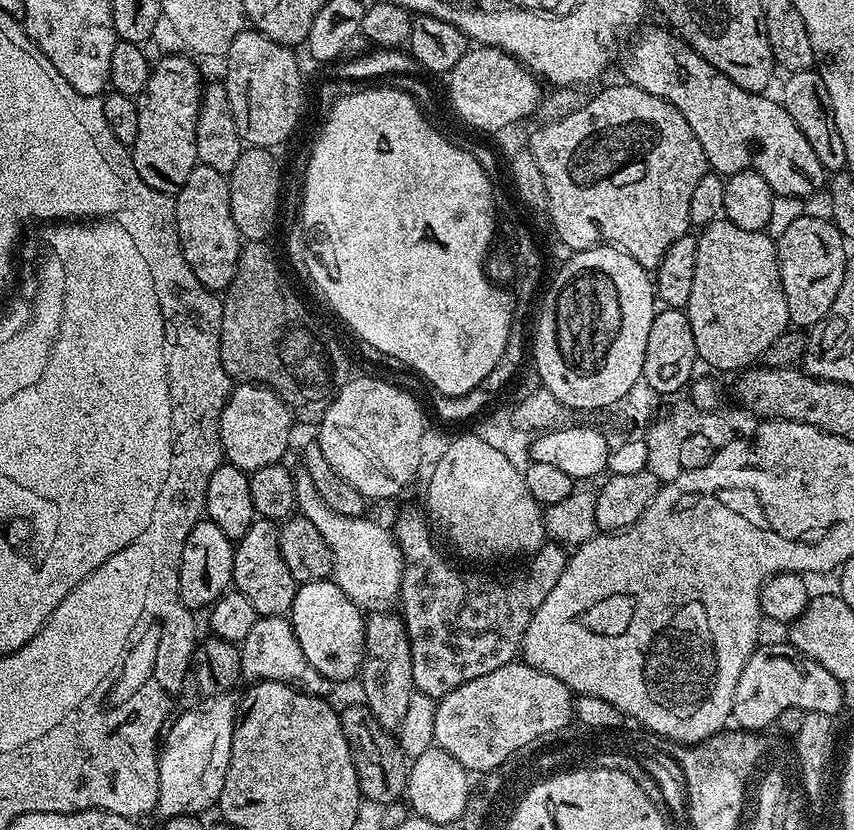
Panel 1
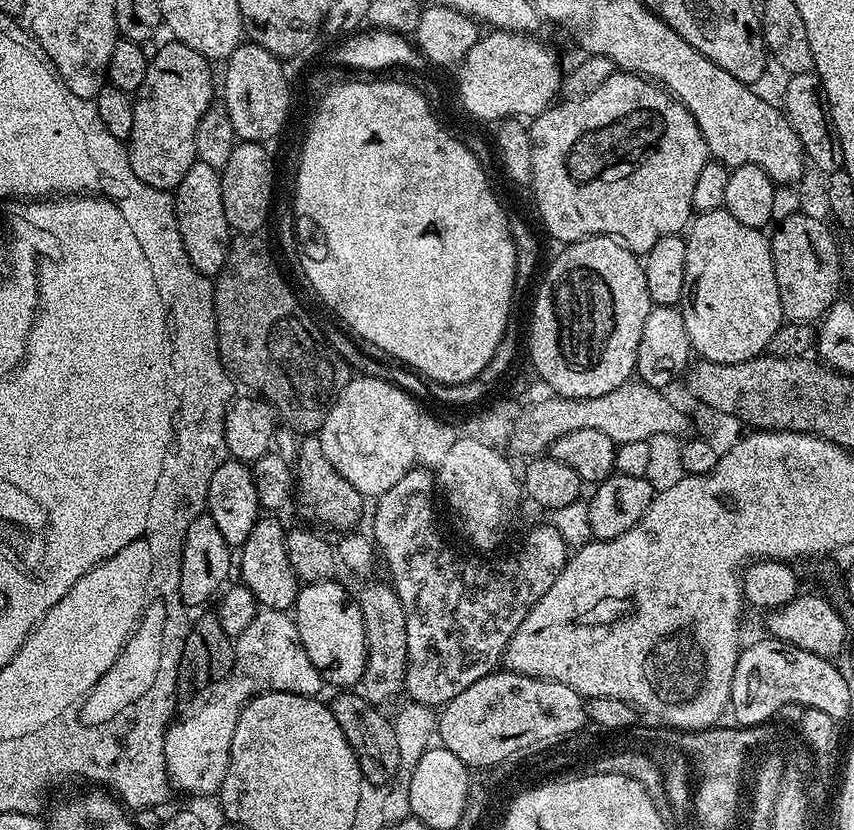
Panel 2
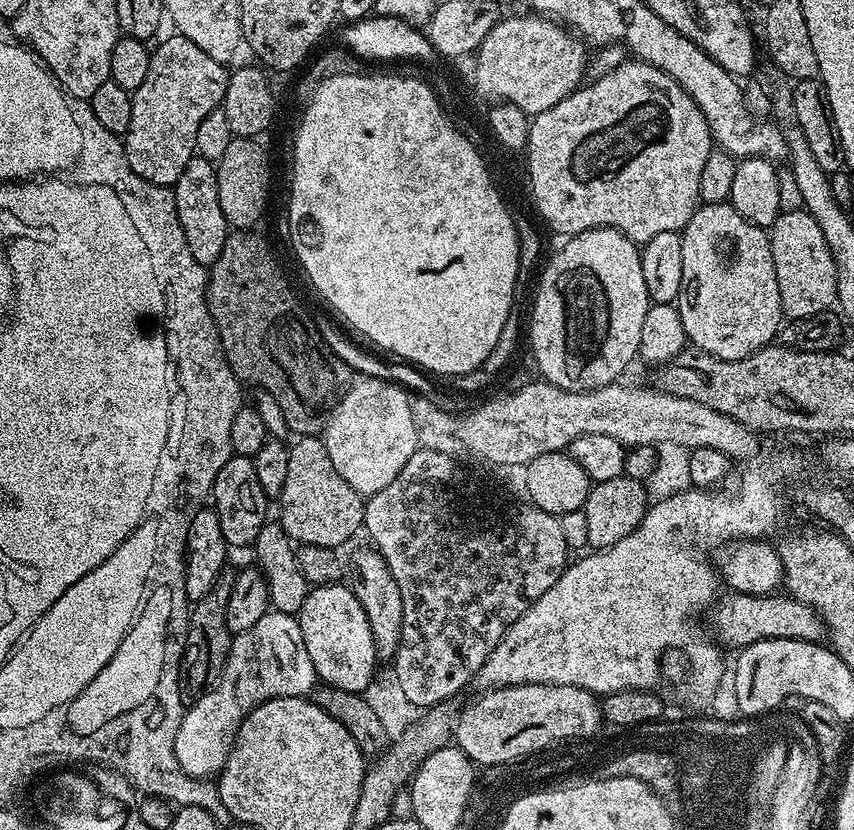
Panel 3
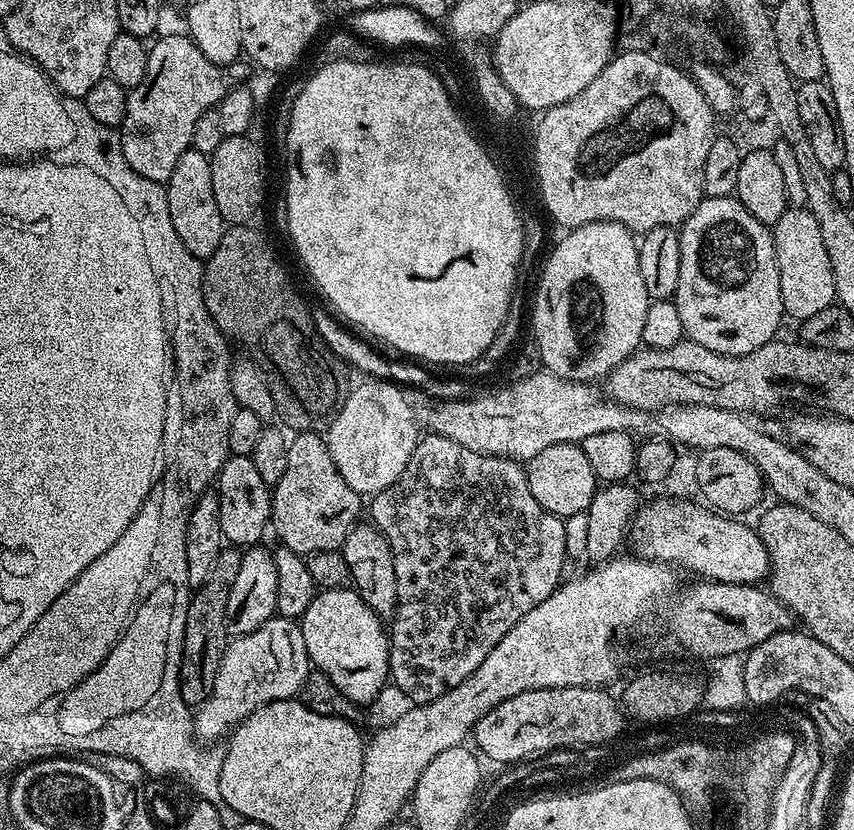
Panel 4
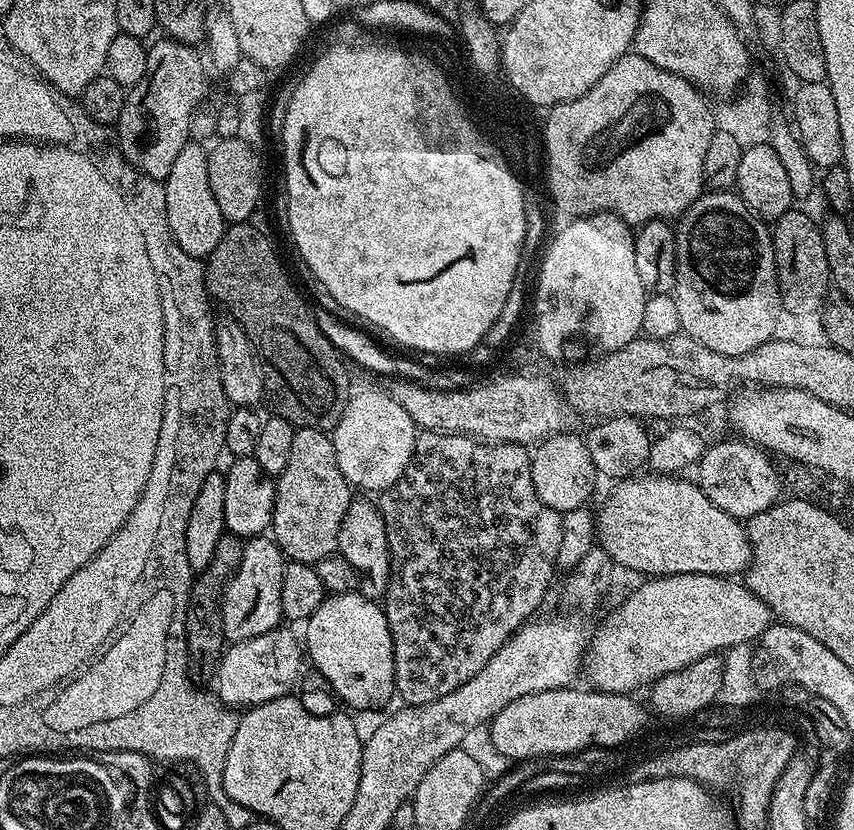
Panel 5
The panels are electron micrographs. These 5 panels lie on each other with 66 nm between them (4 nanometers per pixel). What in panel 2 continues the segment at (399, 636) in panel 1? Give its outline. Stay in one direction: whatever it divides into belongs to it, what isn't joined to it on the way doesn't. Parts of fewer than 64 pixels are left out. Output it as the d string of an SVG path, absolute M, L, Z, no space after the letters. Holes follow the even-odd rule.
M391 583L368 584L358 592L362 626L366 630L366 666L358 685L364 697L377 706L404 692L408 655L406 654L406 610Z

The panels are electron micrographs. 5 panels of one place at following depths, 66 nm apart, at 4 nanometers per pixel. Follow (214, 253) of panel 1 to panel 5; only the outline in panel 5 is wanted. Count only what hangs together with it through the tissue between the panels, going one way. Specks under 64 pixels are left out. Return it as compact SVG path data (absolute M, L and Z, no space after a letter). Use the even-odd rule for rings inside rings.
M185 142L182 150L178 150L178 158L174 158L174 166L170 166L170 174L162 182L170 234L174 234L178 246L182 246L186 254L197 258L208 257L214 246L218 246L226 227L222 210L218 210L218 202L214 202L214 190L210 190L208 153L203 143Z

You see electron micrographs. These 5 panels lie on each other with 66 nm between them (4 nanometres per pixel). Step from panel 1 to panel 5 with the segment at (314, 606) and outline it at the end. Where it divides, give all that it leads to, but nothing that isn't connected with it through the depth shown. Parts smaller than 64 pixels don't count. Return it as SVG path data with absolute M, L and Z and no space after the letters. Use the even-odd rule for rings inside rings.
M359 591L328 594L318 606L318 610L310 614L303 628L302 644L306 649L307 659L311 667L323 674L326 682L330 682L333 693L343 703L345 700L352 710L383 709L383 704L396 692L392 635L383 607L368 596L361 596Z

